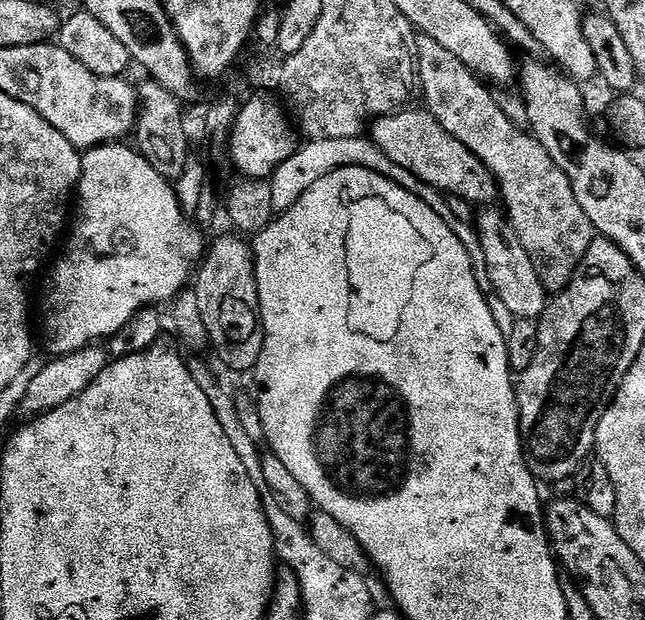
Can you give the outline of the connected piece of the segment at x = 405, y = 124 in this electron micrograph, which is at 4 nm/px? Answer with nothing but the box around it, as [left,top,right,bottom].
[370,110,497,198]

